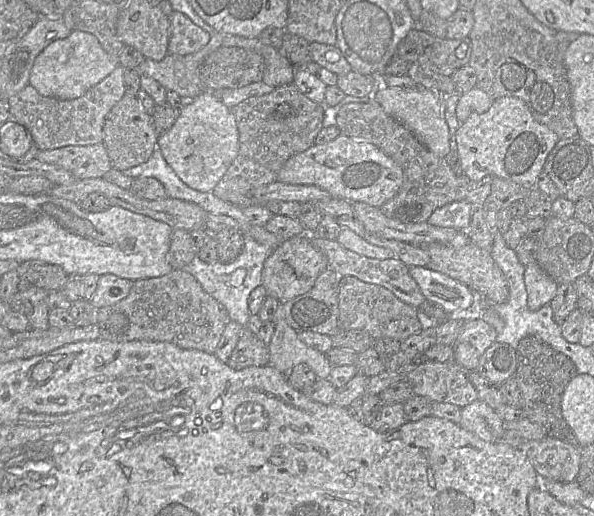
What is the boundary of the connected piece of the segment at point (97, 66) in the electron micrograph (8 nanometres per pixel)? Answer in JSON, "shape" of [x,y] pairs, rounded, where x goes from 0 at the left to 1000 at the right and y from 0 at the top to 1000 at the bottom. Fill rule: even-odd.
{"shape":[[[120,60],[108,76],[76,91],[59,112],[52,132],[49,165],[74,188],[123,194],[185,145],[199,126],[199,110],[184,107],[153,64]]]}

